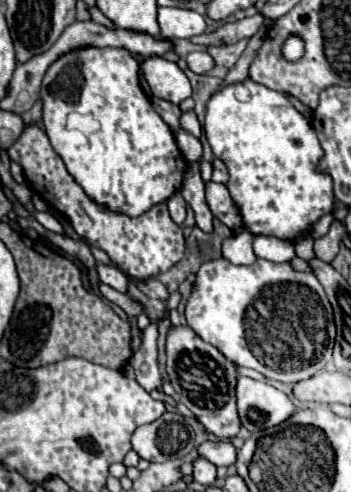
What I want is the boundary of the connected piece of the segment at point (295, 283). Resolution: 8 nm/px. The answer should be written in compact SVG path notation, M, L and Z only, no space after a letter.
M219 258L201 264L185 306L185 318L187 326L195 330L201 340L223 352L225 358L239 366L253 368L271 380L293 384L311 378L331 360L335 324L327 294L311 272L297 272L289 262L275 264L257 258L251 266L235 266L227 258Z

